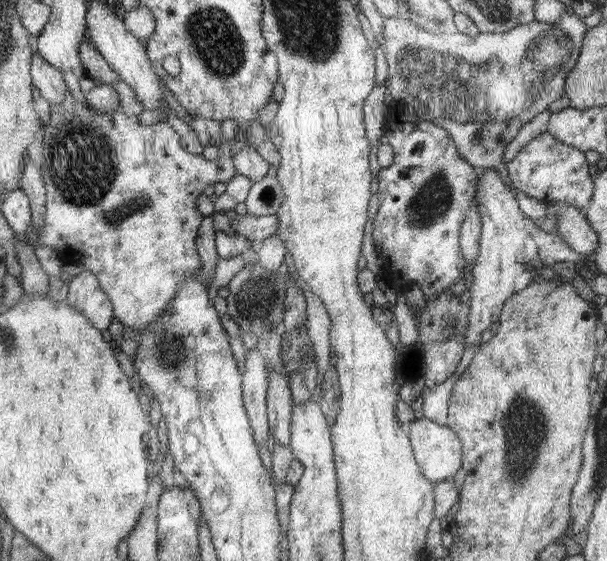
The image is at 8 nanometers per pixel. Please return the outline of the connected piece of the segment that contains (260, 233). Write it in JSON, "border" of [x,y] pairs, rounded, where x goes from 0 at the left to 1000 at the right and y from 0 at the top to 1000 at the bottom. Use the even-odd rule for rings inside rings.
{"border":[[[404,381],[381,389],[381,405],[394,422],[404,422],[410,430],[422,433],[433,431],[448,424],[460,406],[456,383],[443,385],[417,385],[417,381]]]}

